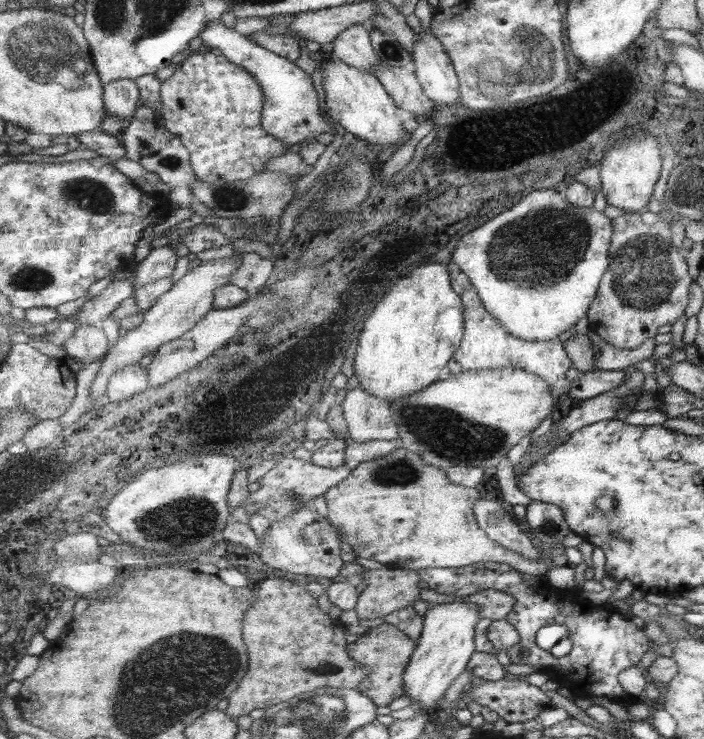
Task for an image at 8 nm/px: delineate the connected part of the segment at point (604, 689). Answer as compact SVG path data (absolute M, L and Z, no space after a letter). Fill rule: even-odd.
M481 562L456 569L425 568L419 570L422 580L437 592L452 595L455 590L461 590L463 586L472 584L478 585L481 590L495 589L517 597L517 604L506 619L516 626L521 635L521 642L506 652L510 662L545 666L545 672L549 674L549 678L567 686L573 699L599 696L623 706L626 706L628 702L644 702L651 709L662 708L657 703L659 692L661 692L657 682L651 679L643 696L627 694L619 682L619 674L627 668L638 666L639 660L650 651L649 645L651 646L652 642L645 635L642 627L635 626L629 618L619 612L611 614L607 610L597 610L595 604L581 597L580 590L577 588L566 591L547 583L543 586L534 586L523 575L509 563L495 562ZM549 624L569 626L569 634L575 644L569 654L558 657L548 650L543 650L537 644L537 633ZM523 652L529 652L529 656L521 656ZM558 668L562 669L562 675L550 675L550 671L558 672Z

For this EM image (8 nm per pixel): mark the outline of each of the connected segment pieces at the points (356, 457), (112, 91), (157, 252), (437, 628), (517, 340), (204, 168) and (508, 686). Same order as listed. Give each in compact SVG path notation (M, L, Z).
M348 439L346 446L346 462L351 470L363 465L367 461L375 461L377 458L385 457L401 446L401 440L371 440L357 442Z
M121 79L104 83L104 101L109 114L120 116L126 123L135 116L137 107L141 104L141 94L136 80Z
M171 245L152 249L148 256L138 264L137 269L134 270L136 290L157 280L171 277L179 260L177 252L173 249Z
M455 601L451 603L430 606L424 614L424 629L421 639L417 641L417 650L403 674L406 695L413 702L417 702L420 711L429 707L440 707L442 698L453 682L465 671L475 648L475 628L481 620L479 605L469 601Z
M474 288L462 294L465 306L465 336L460 350L449 362L449 374L463 374L471 370L499 370L501 368L519 368L545 378L549 386L553 388L553 394L563 396L571 391L571 382L567 380L567 370L574 367L572 359L568 356L565 341L577 335L577 328L569 329L565 335L559 336L551 341L527 341L521 337L511 335L503 323L491 315L489 309L483 305L478 291Z
M202 48L177 62L175 72L167 80L163 81L160 116L164 120L165 128L178 137L181 137L181 141L191 151L190 158L192 160L193 170L197 172L199 181L236 181L251 178L253 175L265 171L265 162L267 160L277 158L277 156L283 156L285 152L289 151L290 145L287 142L283 142L281 138L275 138L273 134L269 134L264 128L264 110L267 100L265 98L265 92L261 88L261 82L257 82L257 78L249 70L245 70L243 66L237 66L237 63L231 62L225 55L213 54L208 48Z
M487 680L483 684L471 686L470 698L483 708L494 711L508 723L527 722L537 718L543 710L553 709L553 700L545 694L542 687L533 686L527 681Z

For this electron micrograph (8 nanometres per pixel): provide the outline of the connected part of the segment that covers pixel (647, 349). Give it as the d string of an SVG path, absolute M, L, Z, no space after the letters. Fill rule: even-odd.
M590 330L586 335L592 339L596 347L596 366L595 369L603 371L623 371L633 364L641 361L649 361L654 356L655 340L649 338L647 342L643 342L641 346L633 350L620 350L607 342L597 331Z

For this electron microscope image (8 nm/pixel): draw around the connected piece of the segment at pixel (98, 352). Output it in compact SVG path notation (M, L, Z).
M81 325L73 338L64 344L64 350L85 368L107 356L107 350L110 350L109 340L100 325Z

